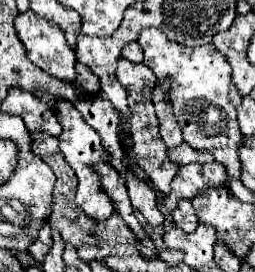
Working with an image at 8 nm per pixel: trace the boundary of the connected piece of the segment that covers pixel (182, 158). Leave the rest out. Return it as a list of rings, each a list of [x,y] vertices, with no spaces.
[[[181,143],[179,147],[173,147],[173,149],[169,149],[167,153],[169,153],[169,159],[171,159],[173,163],[177,163],[179,167],[181,167],[181,165],[189,165],[189,163],[193,163],[193,161],[197,161],[197,163],[209,163],[209,161],[213,161],[213,155],[211,155],[211,153],[191,149],[187,143]]]

